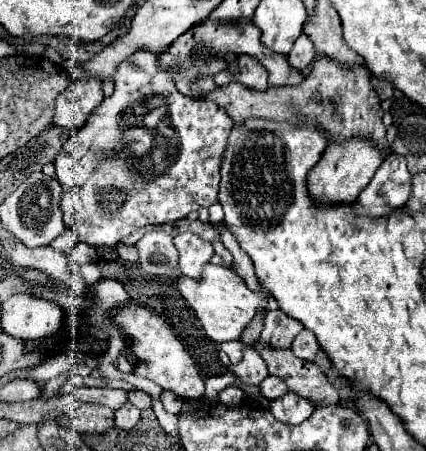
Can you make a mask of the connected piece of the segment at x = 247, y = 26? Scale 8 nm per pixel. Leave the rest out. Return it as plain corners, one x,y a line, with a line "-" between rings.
207,18
201,24
189,28
185,34
181,34
159,58
159,64
161,64
161,70
169,70
171,74
185,72
185,76
189,78
207,78
225,70
225,54
235,54
235,56
247,54
247,56
257,58
257,62
261,62
269,72
271,88
295,86
303,82
303,74
295,72
287,64
285,56
275,54
273,50
261,44
261,30
253,24
253,20
241,20
241,24
237,24
237,20
209,20

